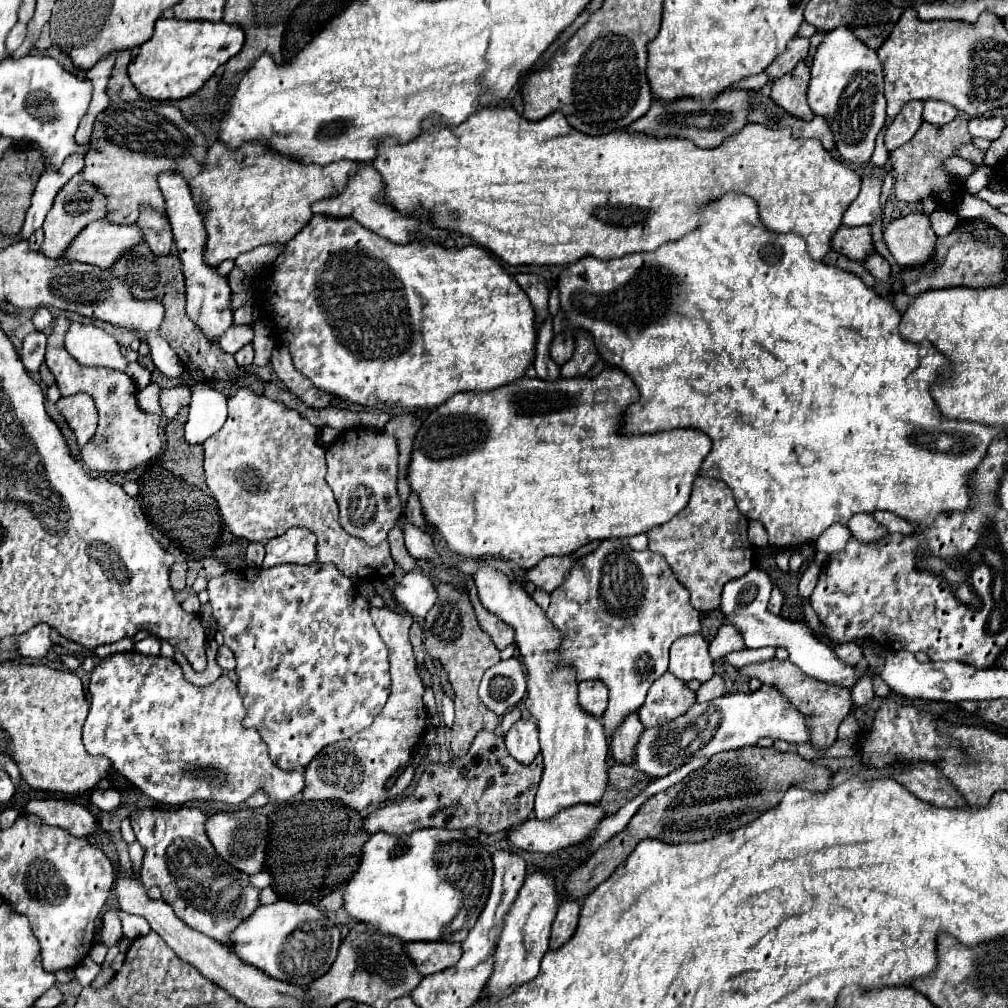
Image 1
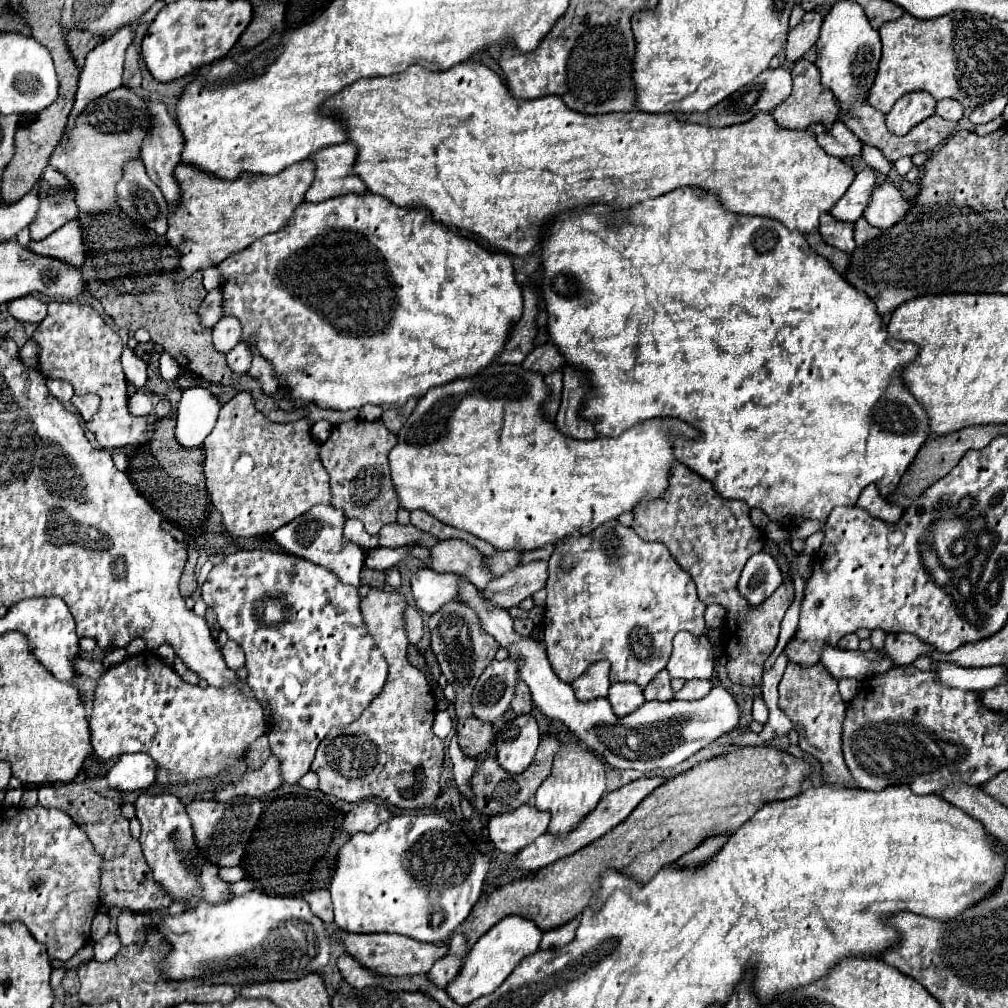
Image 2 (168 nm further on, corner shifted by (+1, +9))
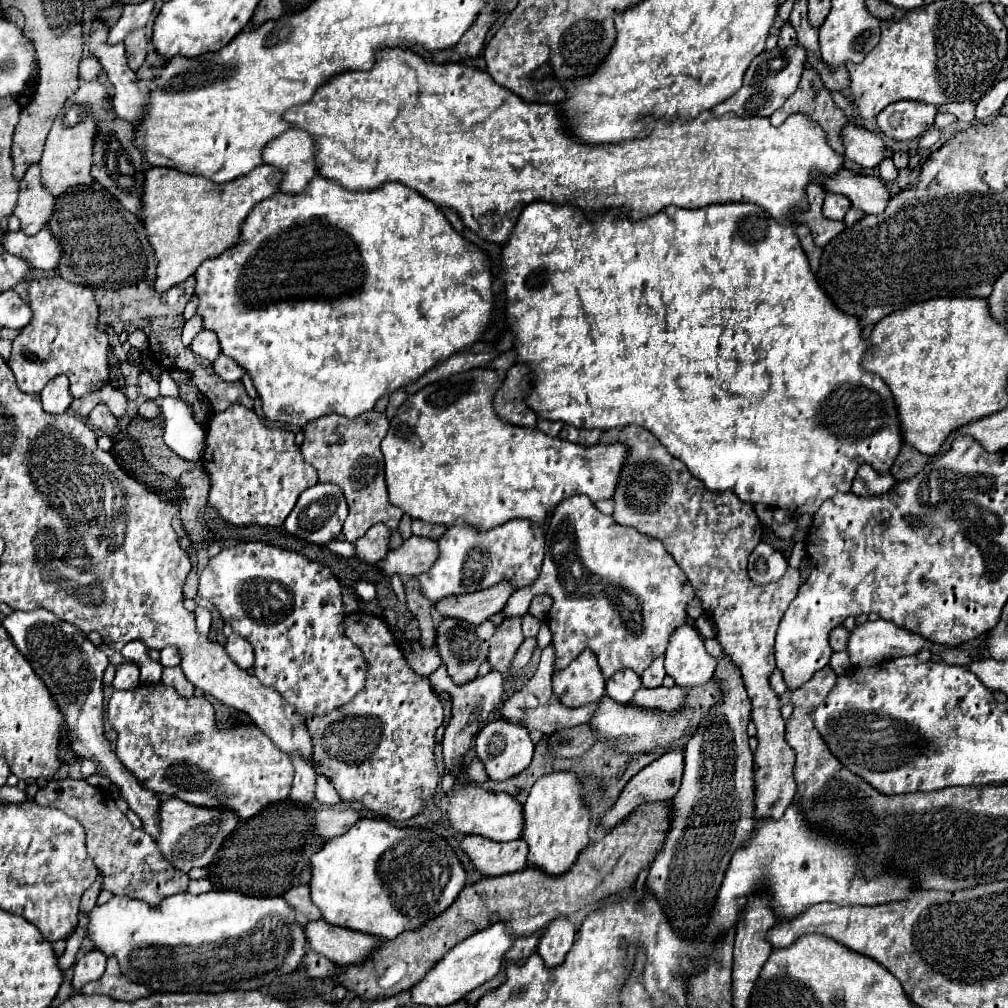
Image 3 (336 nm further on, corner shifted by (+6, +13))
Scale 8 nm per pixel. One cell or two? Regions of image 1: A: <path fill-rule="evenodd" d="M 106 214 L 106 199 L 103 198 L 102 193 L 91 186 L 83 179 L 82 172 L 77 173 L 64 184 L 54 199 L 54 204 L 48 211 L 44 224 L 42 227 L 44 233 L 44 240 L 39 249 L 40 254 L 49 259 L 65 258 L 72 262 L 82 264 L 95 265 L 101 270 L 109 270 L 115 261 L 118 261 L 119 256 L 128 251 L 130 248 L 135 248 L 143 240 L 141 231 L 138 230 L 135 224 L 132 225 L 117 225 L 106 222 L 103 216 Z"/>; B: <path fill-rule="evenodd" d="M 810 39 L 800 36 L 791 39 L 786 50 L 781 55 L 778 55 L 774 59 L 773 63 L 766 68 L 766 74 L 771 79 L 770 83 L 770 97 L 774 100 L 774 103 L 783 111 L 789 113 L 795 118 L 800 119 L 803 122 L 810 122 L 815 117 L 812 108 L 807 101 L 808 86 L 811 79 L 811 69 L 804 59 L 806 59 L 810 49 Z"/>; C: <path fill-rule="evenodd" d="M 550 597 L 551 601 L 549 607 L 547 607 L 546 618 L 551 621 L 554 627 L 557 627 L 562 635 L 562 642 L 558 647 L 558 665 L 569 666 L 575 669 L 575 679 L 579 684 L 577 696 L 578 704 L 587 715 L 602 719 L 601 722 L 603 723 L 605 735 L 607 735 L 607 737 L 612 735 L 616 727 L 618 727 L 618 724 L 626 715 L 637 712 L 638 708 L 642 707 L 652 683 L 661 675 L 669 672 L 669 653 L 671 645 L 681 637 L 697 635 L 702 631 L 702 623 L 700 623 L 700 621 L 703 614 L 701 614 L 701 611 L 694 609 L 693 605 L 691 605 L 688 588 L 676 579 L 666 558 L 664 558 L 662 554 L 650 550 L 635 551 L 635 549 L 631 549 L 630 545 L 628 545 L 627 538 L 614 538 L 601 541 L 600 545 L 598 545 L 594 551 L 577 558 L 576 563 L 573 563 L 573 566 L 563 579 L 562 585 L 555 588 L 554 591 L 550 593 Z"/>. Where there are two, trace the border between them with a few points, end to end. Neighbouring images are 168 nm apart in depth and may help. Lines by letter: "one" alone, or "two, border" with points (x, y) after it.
A: two, border (102, 219), (99, 218), (87, 224), (67, 245), (62, 252), (63, 257)
B: two, border (804, 61), (800, 61), (789, 72), (771, 82)
C: two, border (578, 683), (582, 680), (598, 678), (605, 684), (608, 692), (608, 701), (602, 718)

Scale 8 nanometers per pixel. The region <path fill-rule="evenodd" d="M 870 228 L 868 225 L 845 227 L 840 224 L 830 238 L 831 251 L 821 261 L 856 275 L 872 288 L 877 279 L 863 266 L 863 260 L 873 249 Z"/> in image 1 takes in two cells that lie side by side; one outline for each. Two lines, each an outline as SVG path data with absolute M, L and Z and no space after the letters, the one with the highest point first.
M840 224L830 238L831 250L853 261L863 261L873 249L870 226L845 227Z
M831 250L826 256L821 259L826 265L831 265L833 267L838 267L839 270L844 270L850 274L856 275L858 278L862 279L863 283L868 287L874 287L876 283L876 278L866 270L863 266L863 261L853 261L853 259L848 259L842 254L838 254L837 251Z

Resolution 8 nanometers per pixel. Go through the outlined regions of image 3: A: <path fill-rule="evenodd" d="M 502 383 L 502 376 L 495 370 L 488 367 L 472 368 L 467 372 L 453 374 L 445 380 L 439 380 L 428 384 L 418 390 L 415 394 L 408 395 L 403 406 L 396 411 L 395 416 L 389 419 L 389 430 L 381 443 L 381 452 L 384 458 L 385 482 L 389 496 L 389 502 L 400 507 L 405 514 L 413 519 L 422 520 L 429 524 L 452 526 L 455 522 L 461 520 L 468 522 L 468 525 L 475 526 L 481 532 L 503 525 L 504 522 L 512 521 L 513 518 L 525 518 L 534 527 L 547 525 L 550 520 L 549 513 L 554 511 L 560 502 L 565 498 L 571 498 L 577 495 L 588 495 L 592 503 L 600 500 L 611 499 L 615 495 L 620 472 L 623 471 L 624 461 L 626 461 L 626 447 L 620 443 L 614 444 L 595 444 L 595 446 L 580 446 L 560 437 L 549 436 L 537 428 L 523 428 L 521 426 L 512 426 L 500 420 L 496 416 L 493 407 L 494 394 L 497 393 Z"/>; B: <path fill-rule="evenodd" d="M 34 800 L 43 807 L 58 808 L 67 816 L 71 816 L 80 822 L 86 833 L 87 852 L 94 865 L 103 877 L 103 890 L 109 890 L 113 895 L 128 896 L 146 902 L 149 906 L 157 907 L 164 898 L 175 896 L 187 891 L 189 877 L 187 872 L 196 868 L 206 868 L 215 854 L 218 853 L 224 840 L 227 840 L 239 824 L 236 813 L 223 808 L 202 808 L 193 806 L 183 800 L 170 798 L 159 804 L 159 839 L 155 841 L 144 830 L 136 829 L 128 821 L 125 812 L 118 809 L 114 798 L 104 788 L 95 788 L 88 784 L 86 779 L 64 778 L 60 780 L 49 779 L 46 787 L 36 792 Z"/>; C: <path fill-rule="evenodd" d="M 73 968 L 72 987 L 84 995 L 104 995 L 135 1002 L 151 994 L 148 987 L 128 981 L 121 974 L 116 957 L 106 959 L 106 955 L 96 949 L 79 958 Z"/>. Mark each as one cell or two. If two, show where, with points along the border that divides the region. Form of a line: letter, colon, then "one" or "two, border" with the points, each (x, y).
A: one
B: two, border (155, 840), (161, 855), (177, 869), (186, 873)
C: two, border (107, 959), (103, 973), (97, 979), (89, 981), (80, 991)

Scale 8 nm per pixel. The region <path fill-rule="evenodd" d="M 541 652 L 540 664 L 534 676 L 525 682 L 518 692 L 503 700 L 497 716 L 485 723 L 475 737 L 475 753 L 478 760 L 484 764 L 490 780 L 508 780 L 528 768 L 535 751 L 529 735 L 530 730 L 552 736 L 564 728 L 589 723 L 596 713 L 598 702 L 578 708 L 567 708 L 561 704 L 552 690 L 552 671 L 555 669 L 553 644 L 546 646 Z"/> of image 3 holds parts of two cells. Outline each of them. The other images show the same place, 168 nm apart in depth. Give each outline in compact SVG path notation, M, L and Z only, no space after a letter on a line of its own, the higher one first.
M553 644L546 646L541 652L540 664L534 676L525 682L518 692L514 692L512 696L503 700L497 716L507 719L508 722L519 723L529 731L540 731L546 736L552 736L556 734L556 731L564 730L564 728L573 728L573 726L589 723L593 714L596 713L598 702L578 708L567 708L562 705L552 690L552 671L555 669Z
M496 716L481 727L475 737L476 755L484 764L486 775L490 780L503 781L520 774L528 768L534 754L534 745L531 742L529 730L519 723L508 722Z

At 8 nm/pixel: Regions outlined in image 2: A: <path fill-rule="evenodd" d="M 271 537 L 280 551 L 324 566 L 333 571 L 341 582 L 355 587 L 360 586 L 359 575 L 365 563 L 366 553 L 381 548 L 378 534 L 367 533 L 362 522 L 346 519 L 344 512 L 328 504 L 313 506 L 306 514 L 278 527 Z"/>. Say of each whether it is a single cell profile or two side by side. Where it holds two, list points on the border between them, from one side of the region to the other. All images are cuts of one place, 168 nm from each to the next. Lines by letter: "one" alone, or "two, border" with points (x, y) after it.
A: two, border (346, 519), (342, 525), (342, 536), (346, 540), (358, 545), (365, 553)

